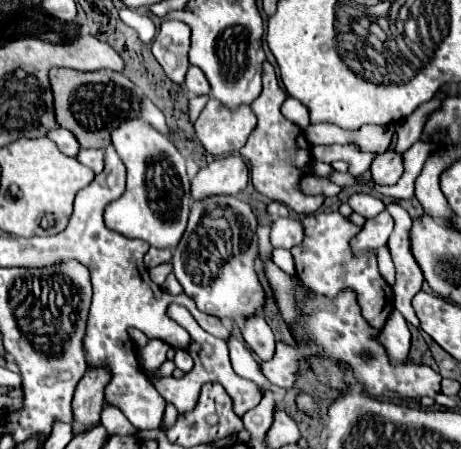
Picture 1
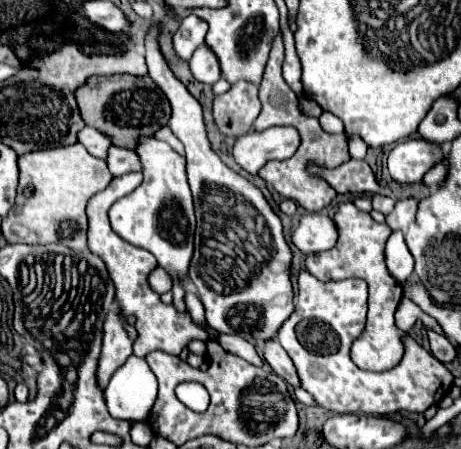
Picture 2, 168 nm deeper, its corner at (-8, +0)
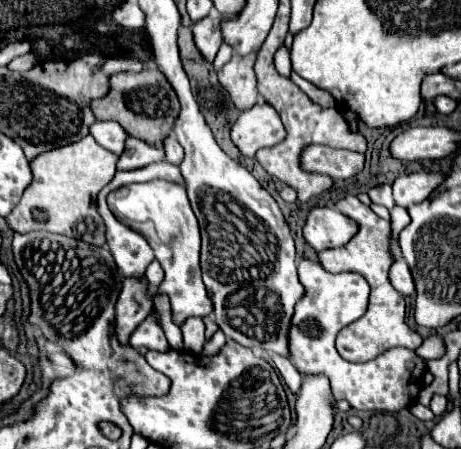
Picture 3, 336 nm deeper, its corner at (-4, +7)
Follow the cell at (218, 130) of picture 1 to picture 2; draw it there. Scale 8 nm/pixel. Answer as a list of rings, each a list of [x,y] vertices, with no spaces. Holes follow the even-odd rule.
[[[248,81],[234,83],[226,93],[214,99],[214,121],[224,135],[230,137],[246,135],[252,129],[252,123],[256,121],[258,115],[260,115],[260,99],[258,99],[258,87],[254,83]]]

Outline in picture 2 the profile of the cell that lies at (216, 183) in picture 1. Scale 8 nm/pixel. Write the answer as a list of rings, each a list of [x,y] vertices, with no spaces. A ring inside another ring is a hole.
[[[268,127],[264,131],[250,131],[234,145],[236,163],[248,173],[256,175],[258,169],[270,159],[288,159],[296,153],[300,135],[294,127]]]

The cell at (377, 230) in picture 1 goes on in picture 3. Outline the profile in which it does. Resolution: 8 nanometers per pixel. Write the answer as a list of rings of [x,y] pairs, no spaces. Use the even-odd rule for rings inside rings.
[[[414,172],[408,176],[396,178],[396,182],[392,184],[396,206],[408,208],[410,204],[418,204],[426,200],[442,180],[444,180],[444,174],[426,174],[426,172]]]

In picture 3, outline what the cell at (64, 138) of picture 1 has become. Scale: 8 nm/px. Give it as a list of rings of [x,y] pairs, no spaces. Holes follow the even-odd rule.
[[[94,122],[90,126],[90,134],[102,148],[106,148],[114,154],[120,154],[124,150],[124,140],[128,136],[124,132],[124,128],[120,128],[120,124],[116,124],[116,122]]]

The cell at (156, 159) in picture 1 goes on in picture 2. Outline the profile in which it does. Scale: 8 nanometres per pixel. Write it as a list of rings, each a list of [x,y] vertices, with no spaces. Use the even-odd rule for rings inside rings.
[[[154,137],[140,139],[136,153],[144,167],[144,181],[110,207],[112,229],[128,243],[150,251],[158,259],[158,265],[168,271],[168,275],[184,281],[188,277],[188,263],[194,251],[196,229],[192,193],[186,179],[186,159]]]

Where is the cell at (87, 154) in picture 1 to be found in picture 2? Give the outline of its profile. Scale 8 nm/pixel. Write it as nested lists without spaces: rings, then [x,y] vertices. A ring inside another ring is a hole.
[[[112,145],[108,149],[108,169],[112,171],[112,175],[126,175],[126,173],[132,173],[132,171],[142,171],[142,163],[136,155],[136,151],[132,149],[124,149],[124,147],[116,147]]]

